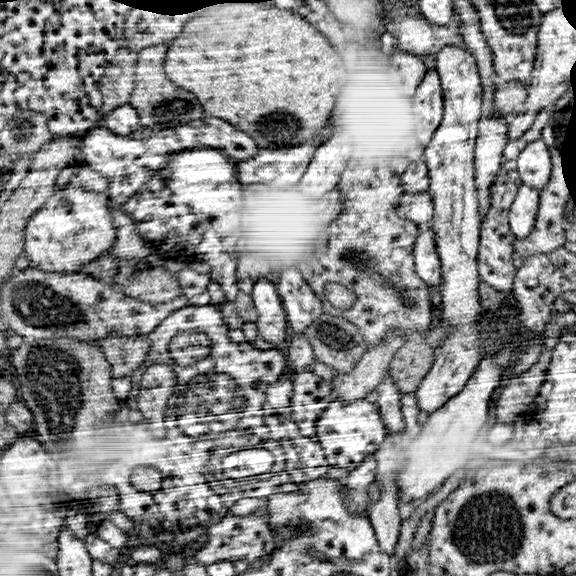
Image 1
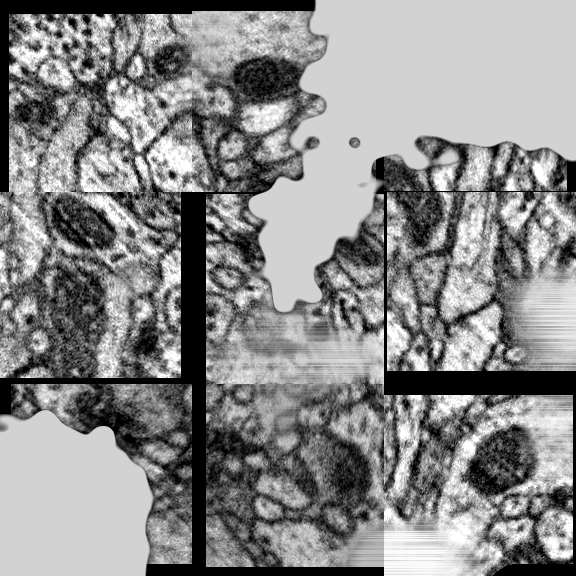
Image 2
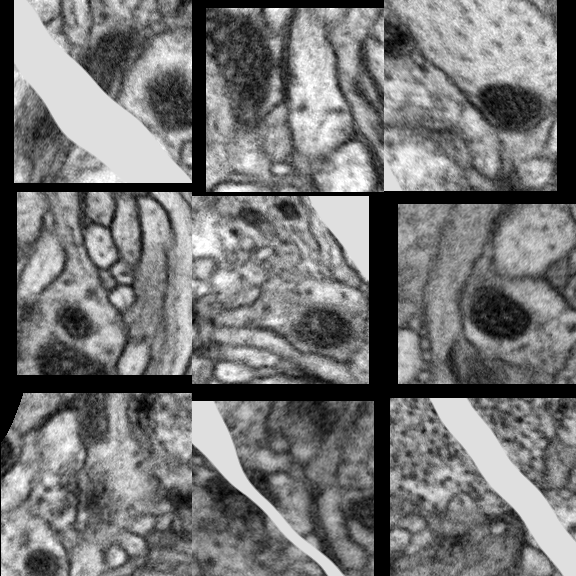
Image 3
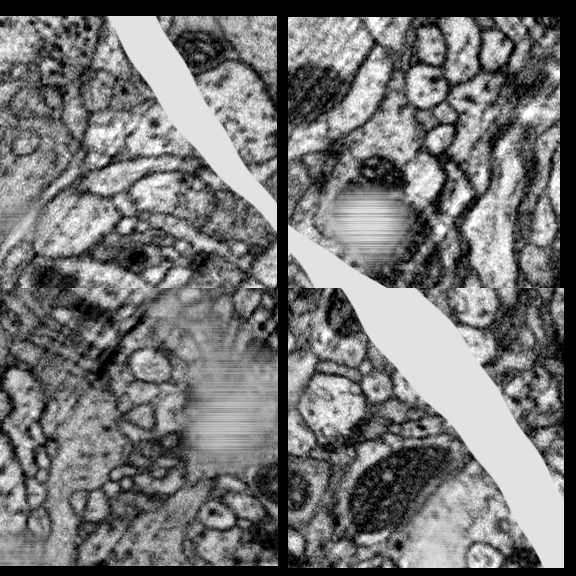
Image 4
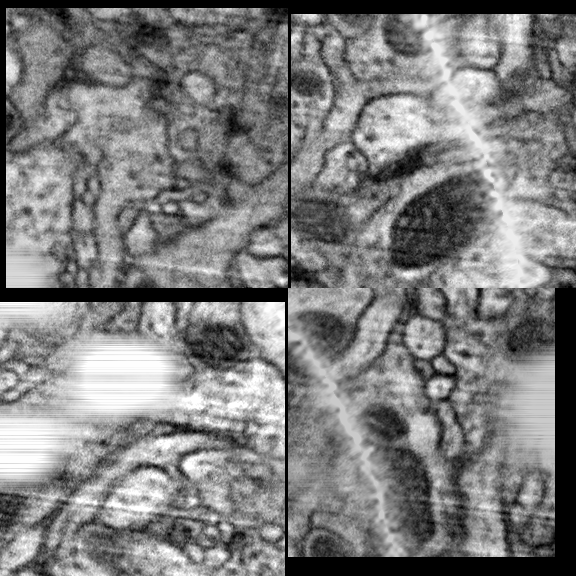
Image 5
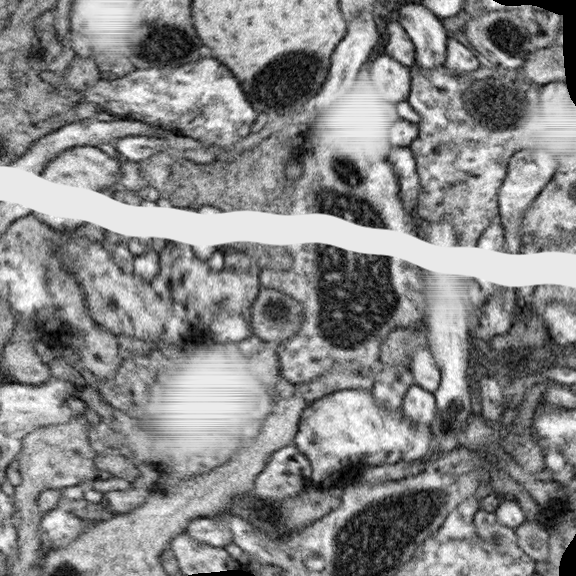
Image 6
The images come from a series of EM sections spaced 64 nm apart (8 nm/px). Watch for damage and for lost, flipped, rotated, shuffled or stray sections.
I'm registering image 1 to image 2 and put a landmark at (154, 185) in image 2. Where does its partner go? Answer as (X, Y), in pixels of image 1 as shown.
(138, 235)

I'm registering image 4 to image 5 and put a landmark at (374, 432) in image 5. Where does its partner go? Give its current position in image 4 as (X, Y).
(373, 185)

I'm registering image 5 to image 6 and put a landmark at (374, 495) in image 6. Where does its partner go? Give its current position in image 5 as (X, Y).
(437, 178)

